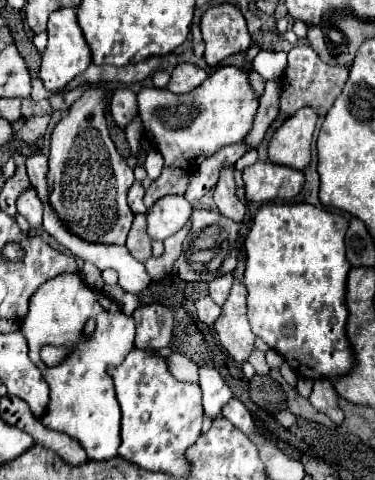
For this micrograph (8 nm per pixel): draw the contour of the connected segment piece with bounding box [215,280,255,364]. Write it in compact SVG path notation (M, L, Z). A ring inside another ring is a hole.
M241 280L233 282L231 296L223 304L223 312L215 322L215 332L219 336L219 344L231 354L233 360L243 364L253 346L255 346L255 334L251 332L251 326L247 322L247 306L245 306L247 290Z

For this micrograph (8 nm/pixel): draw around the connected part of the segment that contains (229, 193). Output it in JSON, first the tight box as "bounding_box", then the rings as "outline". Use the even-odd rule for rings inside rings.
{"bounding_box":[213,166,245,224],"outline":[[[225,166],[221,170],[219,182],[215,186],[213,192],[213,200],[219,208],[219,212],[225,218],[231,218],[233,222],[241,224],[243,216],[245,216],[245,206],[239,202],[239,198],[235,196],[235,180],[233,180],[233,166]]]}

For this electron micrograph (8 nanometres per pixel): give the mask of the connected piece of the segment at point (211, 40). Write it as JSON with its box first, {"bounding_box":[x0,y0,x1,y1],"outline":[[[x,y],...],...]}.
{"bounding_box":[201,4,251,66],"outline":[[[233,4],[211,6],[201,18],[201,32],[205,42],[205,60],[209,66],[215,66],[225,56],[247,52],[251,46],[245,18]]]}

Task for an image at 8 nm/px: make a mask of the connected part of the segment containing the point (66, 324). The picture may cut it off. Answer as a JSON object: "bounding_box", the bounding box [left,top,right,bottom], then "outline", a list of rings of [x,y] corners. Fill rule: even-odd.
{"bounding_box":[21,274,133,460],"outline":[[[59,274],[39,286],[31,296],[29,310],[21,320],[21,332],[27,340],[31,362],[41,370],[49,384],[49,406],[41,416],[41,424],[49,430],[59,430],[77,438],[91,460],[115,458],[121,442],[121,410],[109,368],[117,368],[133,348],[133,318],[127,316],[117,302],[107,300],[103,292],[87,288],[79,274]],[[91,318],[95,320],[95,330],[87,336],[85,324]],[[45,344],[67,348],[69,354],[53,368],[45,366],[39,358],[39,350]]]}

